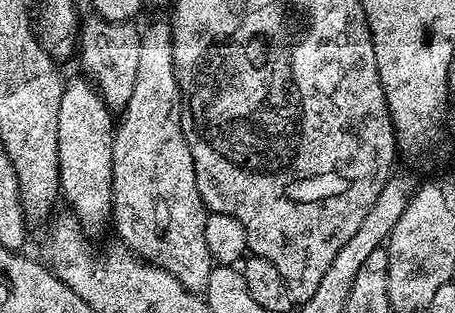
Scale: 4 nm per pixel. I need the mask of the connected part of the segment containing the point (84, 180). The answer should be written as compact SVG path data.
M85 78L65 84L60 97L58 130L58 185L61 198L71 207L73 218L83 229L98 231L111 222L112 149L116 121L104 105L98 88Z

